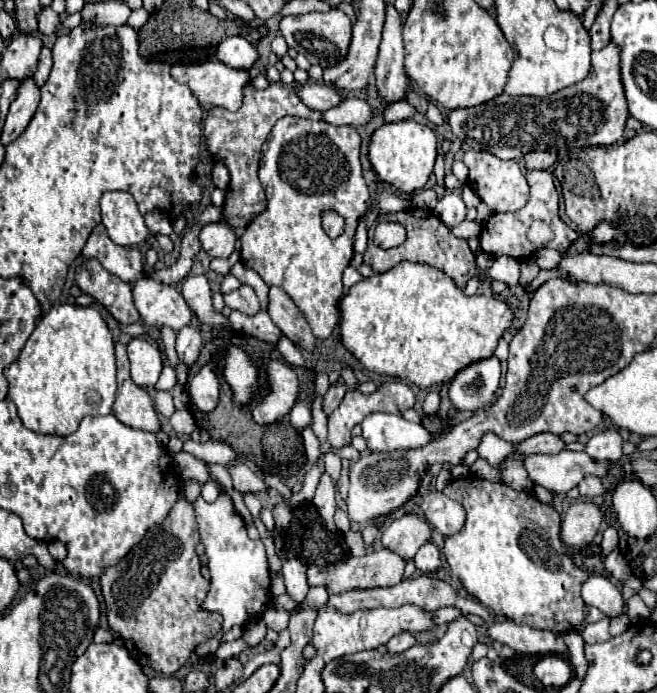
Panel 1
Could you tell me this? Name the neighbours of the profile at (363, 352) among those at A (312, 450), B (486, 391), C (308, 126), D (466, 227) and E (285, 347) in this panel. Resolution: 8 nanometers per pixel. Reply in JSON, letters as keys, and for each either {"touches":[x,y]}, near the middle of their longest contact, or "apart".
{"A":"apart","B":{"touches":[467,365]},"C":{"touches":[338,309]},"D":"apart","E":"apart"}

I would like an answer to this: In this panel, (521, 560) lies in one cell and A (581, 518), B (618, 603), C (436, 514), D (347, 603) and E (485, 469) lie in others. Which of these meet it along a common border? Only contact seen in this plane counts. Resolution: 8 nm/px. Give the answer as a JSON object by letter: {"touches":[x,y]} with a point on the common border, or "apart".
{"A":{"touches":[559,533]},"B":{"touches":[581,591]},"C":{"touches":[463,508]},"D":{"touches":[482,605]},"E":{"touches":[487,479]}}

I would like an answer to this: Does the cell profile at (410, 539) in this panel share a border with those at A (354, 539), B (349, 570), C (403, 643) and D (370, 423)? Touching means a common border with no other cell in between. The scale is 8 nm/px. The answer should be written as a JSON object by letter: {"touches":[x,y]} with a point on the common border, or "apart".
{"A":"apart","B":{"touches":[396,553]},"C":"apart","D":"apart"}

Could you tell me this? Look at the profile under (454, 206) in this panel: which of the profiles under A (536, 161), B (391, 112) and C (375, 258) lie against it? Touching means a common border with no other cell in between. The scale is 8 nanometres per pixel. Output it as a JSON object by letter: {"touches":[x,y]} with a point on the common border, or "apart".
{"A":"apart","B":"apart","C":{"touches":[440,220]}}

